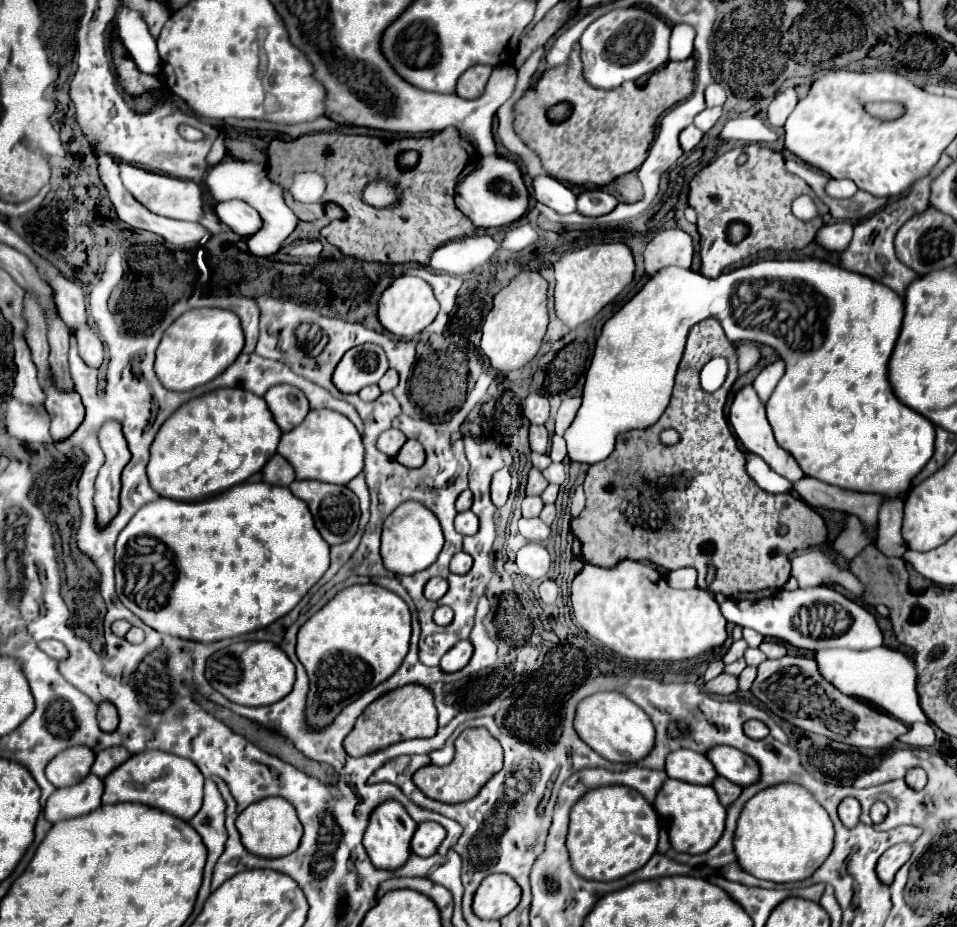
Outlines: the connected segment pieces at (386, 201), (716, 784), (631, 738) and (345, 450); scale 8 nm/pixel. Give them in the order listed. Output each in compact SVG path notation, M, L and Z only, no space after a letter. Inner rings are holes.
M386 180L368 184L364 188L362 196L374 208L386 208L386 206L392 206L392 204L398 202L398 190L396 190L396 186L390 184L390 182L386 182Z
M718 776L718 778L712 782L712 788L716 790L716 794L718 794L718 798L720 798L720 802L722 802L724 806L730 806L730 804L740 796L740 792L742 792L742 788L740 788L738 784L724 780L724 776Z
M614 690L586 696L576 706L574 730L576 734L580 734L580 740L584 740L594 752L608 758L610 762L634 764L636 760L644 758L654 746L654 728L648 714L644 714L644 710L640 710L638 704L628 700L624 694Z
M308 410L308 416L296 430L284 432L276 448L296 470L300 480L322 480L330 484L348 484L364 468L364 446L356 426L336 410Z

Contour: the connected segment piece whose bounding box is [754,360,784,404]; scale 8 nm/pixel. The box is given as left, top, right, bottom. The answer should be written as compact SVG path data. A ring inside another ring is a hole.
M776 360L774 364L770 364L768 368L764 368L764 370L756 376L756 380L754 380L754 390L756 390L758 398L760 398L760 402L764 402L764 404L768 402L768 398L772 396L778 380L780 380L782 376L784 376L784 362L782 362L782 360Z

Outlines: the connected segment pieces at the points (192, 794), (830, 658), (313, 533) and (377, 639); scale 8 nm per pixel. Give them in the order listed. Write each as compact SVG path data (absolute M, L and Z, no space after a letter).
M146 750L140 754L132 754L120 770L112 770L104 780L104 804L116 802L140 802L146 806L160 808L168 814L174 814L182 820L190 820L202 806L204 796L204 776L200 774L198 766L186 758L176 754L160 752L160 750Z
M878 646L864 652L856 652L848 648L824 648L814 654L814 660L820 666L822 678L832 682L832 686L836 686L842 694L866 700L904 724L928 722L918 702L916 668L906 654L886 646Z
M242 482L240 486L234 486L232 490L226 490L214 498L202 500L202 502L178 502L168 498L158 498L144 508L140 508L134 518L126 524L126 528L118 534L116 540L116 594L122 600L122 604L132 610L140 620L144 620L148 626L162 634L196 640L196 642L216 642L224 638L234 638L258 628L266 628L280 616L288 614L302 598L304 594L322 578L322 574L328 570L330 556L328 556L328 544L320 538L320 532L316 530L312 522L312 514L300 498L296 498L290 488L284 486L268 486L266 482Z
M354 584L340 590L326 606L312 614L298 630L296 654L308 668L310 690L306 724L312 728L330 726L344 706L388 680L410 644L410 612L406 602L392 590L378 584Z

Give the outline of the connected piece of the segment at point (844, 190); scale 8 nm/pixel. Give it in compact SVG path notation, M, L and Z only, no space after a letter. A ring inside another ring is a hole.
M830 178L824 190L826 190L826 194L830 198L844 200L844 198L852 198L858 188L856 188L856 184L852 180L834 180L834 178Z

